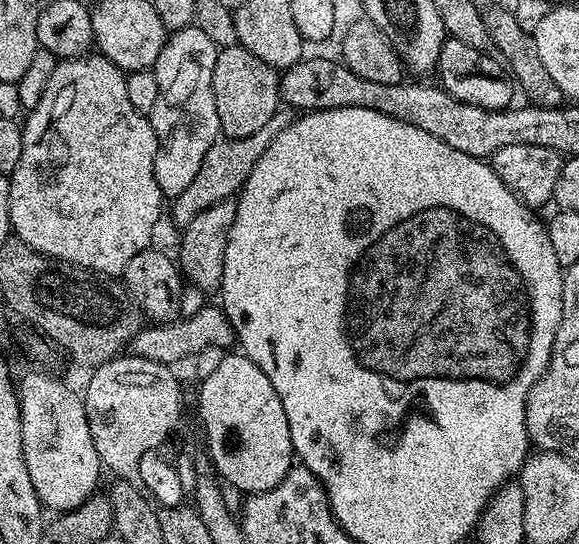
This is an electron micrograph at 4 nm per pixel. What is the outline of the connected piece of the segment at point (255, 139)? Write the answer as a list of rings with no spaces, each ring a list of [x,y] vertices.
[[[277,112],[274,116],[270,116],[270,120],[266,120],[266,124],[262,128],[258,128],[258,132],[250,132],[250,136],[224,138],[215,142],[210,148],[210,152],[206,152],[206,156],[202,156],[202,168],[198,168],[193,182],[177,198],[171,199],[172,218],[177,222],[177,227],[188,226],[190,220],[194,220],[194,216],[198,216],[198,212],[206,212],[206,208],[239,195],[240,187],[250,176],[254,164],[258,164],[262,152],[266,152],[266,148],[274,140],[274,136],[278,136],[278,132],[282,132],[282,128],[286,128],[289,121],[289,115]]]

